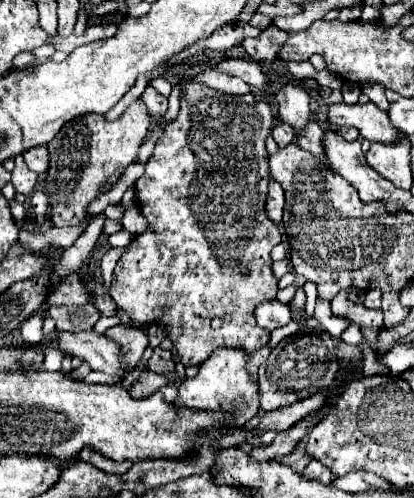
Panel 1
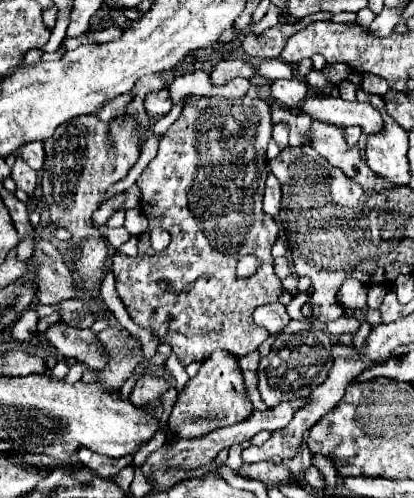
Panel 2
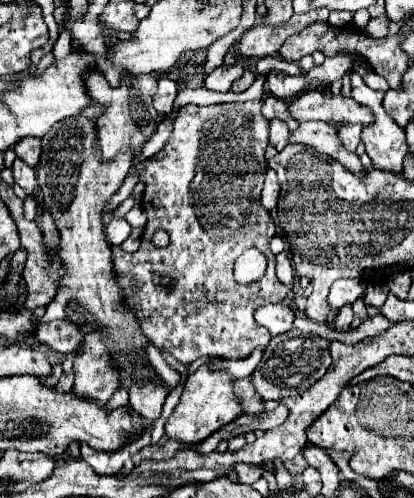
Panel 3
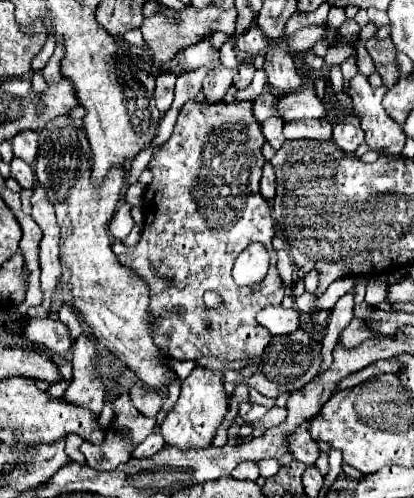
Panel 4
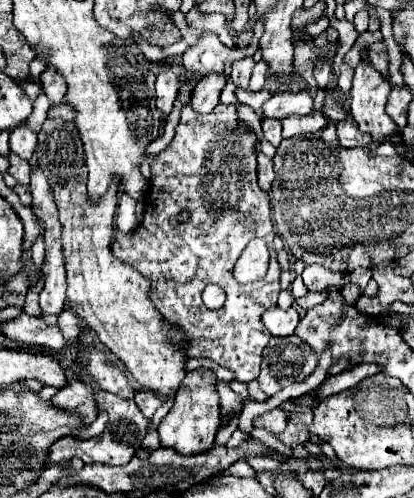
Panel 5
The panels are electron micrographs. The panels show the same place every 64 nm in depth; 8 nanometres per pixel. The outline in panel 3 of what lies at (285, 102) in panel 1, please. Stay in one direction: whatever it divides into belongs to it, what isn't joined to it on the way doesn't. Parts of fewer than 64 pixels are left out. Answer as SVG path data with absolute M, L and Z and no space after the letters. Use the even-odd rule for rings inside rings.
M272 72L268 74L268 90L280 98L280 100L294 100L306 86L306 80L302 76L284 76L280 72Z

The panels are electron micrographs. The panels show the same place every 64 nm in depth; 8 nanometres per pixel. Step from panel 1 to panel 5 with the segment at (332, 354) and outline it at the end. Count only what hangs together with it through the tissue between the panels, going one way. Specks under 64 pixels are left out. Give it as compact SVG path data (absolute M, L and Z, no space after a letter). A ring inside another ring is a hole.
M296 334L288 338L270 338L262 356L262 370L256 382L260 390L274 396L278 390L292 382L302 382L308 378L318 364L316 352L298 340Z

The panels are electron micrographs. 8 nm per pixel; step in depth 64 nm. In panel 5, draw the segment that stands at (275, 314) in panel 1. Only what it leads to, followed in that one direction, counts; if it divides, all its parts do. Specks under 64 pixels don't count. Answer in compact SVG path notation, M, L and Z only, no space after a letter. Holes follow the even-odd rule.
M278 306L272 310L266 310L262 316L264 326L270 330L272 336L290 336L294 334L300 316L296 312L296 308L288 308L288 310L280 310Z

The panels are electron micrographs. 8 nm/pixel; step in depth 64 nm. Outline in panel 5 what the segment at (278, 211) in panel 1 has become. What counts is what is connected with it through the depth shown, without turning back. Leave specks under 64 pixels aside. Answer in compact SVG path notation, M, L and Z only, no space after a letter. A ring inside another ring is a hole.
M258 150L258 184L264 192L270 192L274 182L274 168L272 168L272 160L266 158L260 150Z

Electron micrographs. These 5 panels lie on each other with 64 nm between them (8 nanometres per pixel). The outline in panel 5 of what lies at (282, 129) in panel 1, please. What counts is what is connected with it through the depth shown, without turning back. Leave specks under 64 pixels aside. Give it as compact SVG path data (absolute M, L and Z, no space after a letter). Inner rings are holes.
M264 118L262 120L262 130L264 130L266 140L272 146L278 148L280 142L282 142L282 126L280 126L280 120L276 120L276 118Z

